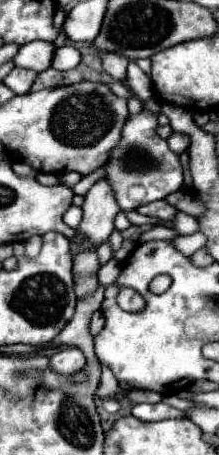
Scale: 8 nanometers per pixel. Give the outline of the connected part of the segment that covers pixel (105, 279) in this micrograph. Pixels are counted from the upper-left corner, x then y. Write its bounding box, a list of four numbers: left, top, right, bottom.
[99,257,119,289]

